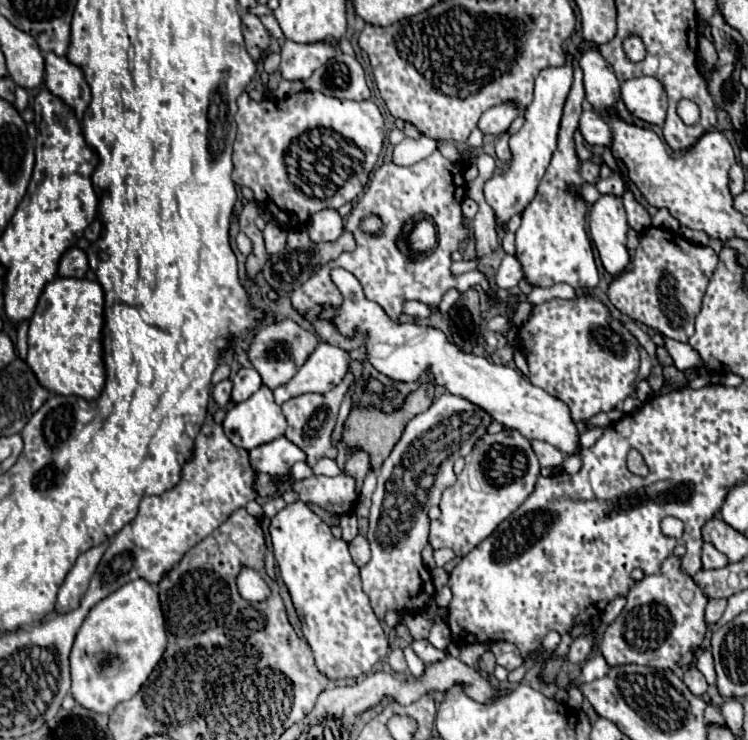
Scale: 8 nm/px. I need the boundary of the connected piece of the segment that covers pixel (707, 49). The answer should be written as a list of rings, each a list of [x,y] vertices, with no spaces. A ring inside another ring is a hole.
[[[704,35],[700,37],[700,41],[698,41],[698,55],[710,65],[710,67],[714,67],[714,63],[716,63],[716,59],[718,59],[718,55],[716,55],[716,49],[714,49],[714,45],[712,45],[712,41],[710,39],[706,39]]]

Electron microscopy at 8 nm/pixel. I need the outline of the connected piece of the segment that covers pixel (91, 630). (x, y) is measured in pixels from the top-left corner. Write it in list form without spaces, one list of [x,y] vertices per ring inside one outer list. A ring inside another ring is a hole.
[[[144,579],[126,583],[96,603],[78,629],[70,653],[72,697],[86,709],[110,713],[118,703],[132,699],[140,691],[162,659],[164,649],[166,631],[156,589]],[[112,653],[118,653],[118,657],[110,661]]]

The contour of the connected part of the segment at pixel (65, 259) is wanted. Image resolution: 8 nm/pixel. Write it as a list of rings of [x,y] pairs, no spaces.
[[[70,247],[60,259],[58,275],[60,277],[84,277],[86,271],[88,271],[86,253],[78,247]]]

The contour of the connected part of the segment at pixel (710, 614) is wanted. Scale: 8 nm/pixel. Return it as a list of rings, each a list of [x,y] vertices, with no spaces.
[[[708,599],[706,611],[704,611],[706,625],[712,625],[712,623],[716,623],[716,621],[722,617],[724,609],[726,609],[726,599]]]

